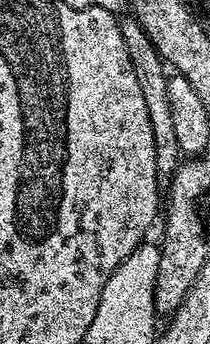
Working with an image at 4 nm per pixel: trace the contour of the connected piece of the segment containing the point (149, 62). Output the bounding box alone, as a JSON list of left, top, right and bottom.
[120,16,183,180]

